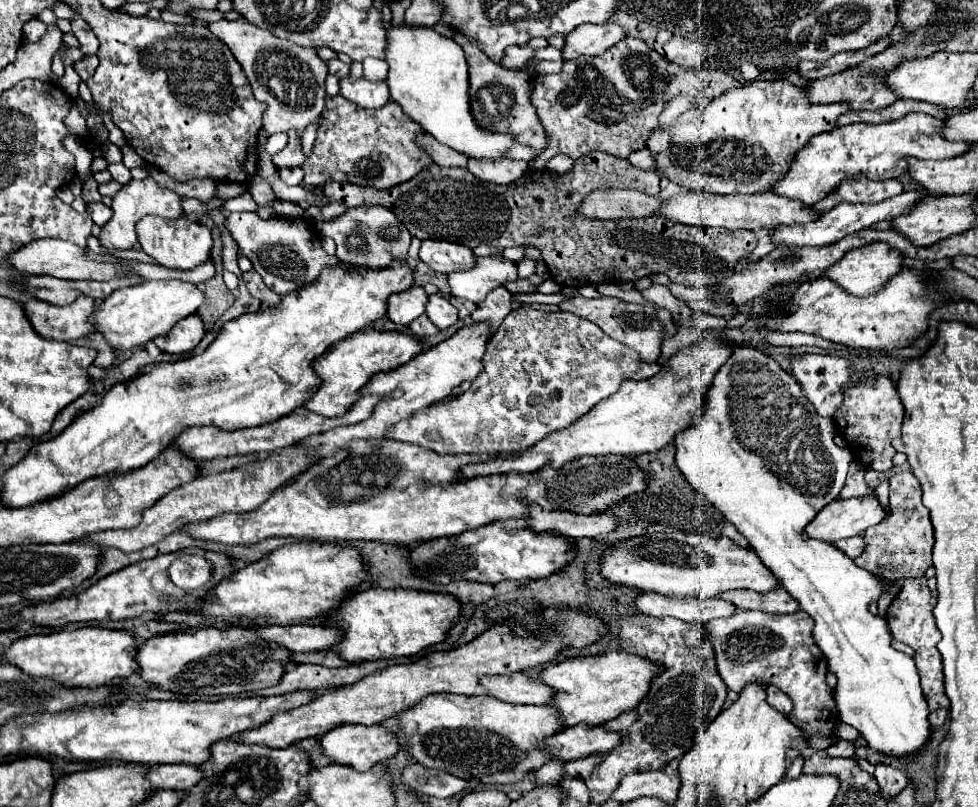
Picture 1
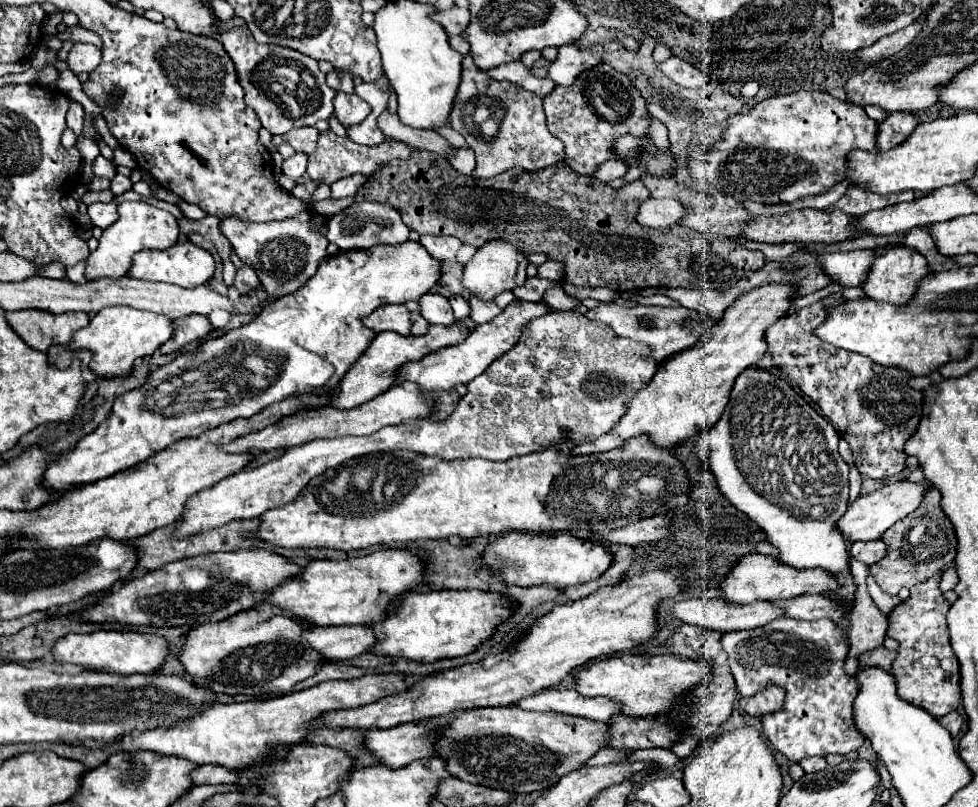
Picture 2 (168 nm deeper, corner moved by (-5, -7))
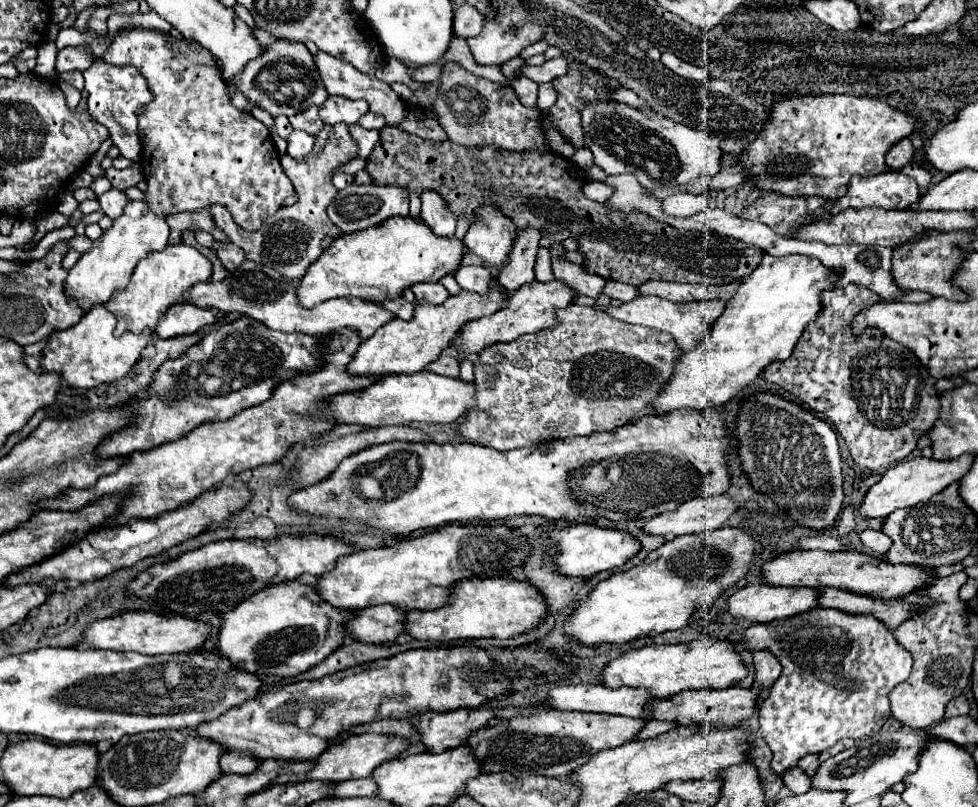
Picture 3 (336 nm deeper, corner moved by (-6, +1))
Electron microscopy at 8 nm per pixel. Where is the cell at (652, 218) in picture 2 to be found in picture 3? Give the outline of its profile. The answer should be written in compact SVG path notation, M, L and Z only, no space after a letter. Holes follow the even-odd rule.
M673 193L663 199L663 211L673 217L689 217L707 209L707 197L701 193Z

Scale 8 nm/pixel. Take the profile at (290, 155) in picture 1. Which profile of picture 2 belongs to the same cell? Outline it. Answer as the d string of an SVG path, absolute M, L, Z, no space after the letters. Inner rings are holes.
M298 127L290 129L288 133L288 143L296 153L314 153L318 147L318 129L316 127Z

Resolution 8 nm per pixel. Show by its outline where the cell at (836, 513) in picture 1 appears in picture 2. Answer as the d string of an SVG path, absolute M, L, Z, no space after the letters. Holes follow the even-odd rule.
M908 481L888 483L882 489L872 491L864 497L858 497L856 501L852 501L848 505L848 511L844 513L844 517L838 519L836 527L848 541L876 541L882 537L882 533L888 527L892 527L896 521L900 521L902 517L906 517L908 513L912 513L920 505L926 487L930 487L928 481L922 481L922 483L908 483Z

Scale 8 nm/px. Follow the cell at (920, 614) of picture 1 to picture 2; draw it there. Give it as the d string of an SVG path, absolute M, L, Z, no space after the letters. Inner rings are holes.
M936 573L924 583L918 583L910 589L910 597L902 601L888 615L888 637L900 643L898 657L894 659L894 673L898 679L898 695L908 703L924 707L936 719L956 711L960 705L960 671L958 659L950 649L946 613L950 603L942 599L938 589L940 575Z

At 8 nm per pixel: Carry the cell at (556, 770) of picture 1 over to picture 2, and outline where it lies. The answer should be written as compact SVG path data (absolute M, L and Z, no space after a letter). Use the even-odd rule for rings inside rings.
M604 747L600 749L594 757L590 757L584 767L594 767L594 765L608 765L612 761L618 761L620 757L626 757L628 751L618 751L618 749L610 749L610 747Z

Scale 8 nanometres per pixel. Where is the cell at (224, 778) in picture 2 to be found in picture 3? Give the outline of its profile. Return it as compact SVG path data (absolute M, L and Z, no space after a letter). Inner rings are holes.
M225 753L221 757L221 769L225 773L239 773L239 775L247 775L251 771L255 771L259 765L259 761L251 761L251 757L243 757L243 753Z

